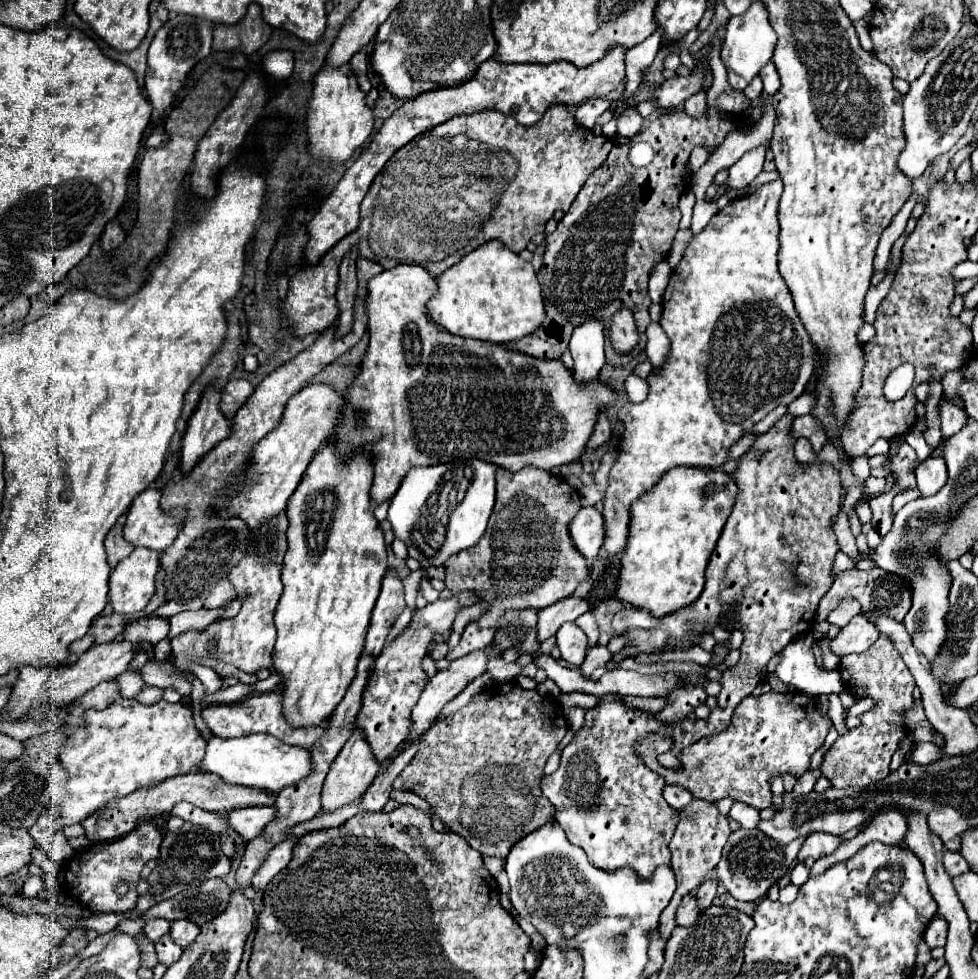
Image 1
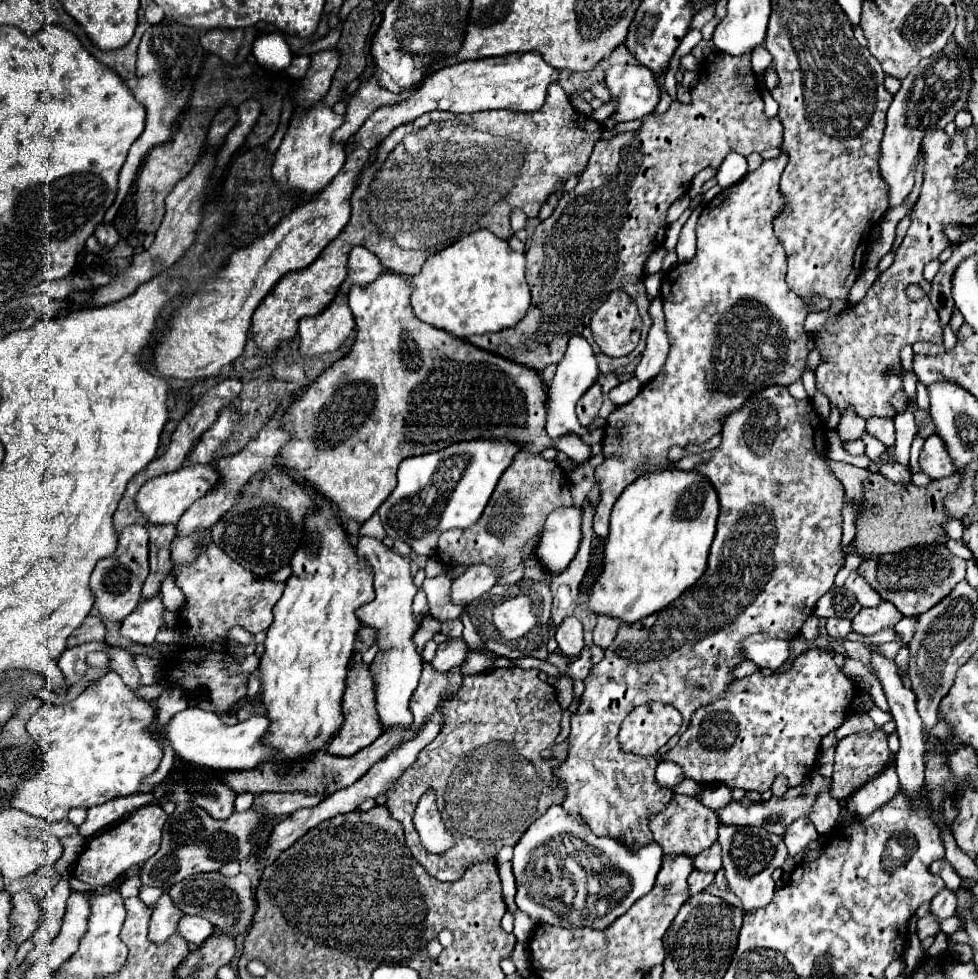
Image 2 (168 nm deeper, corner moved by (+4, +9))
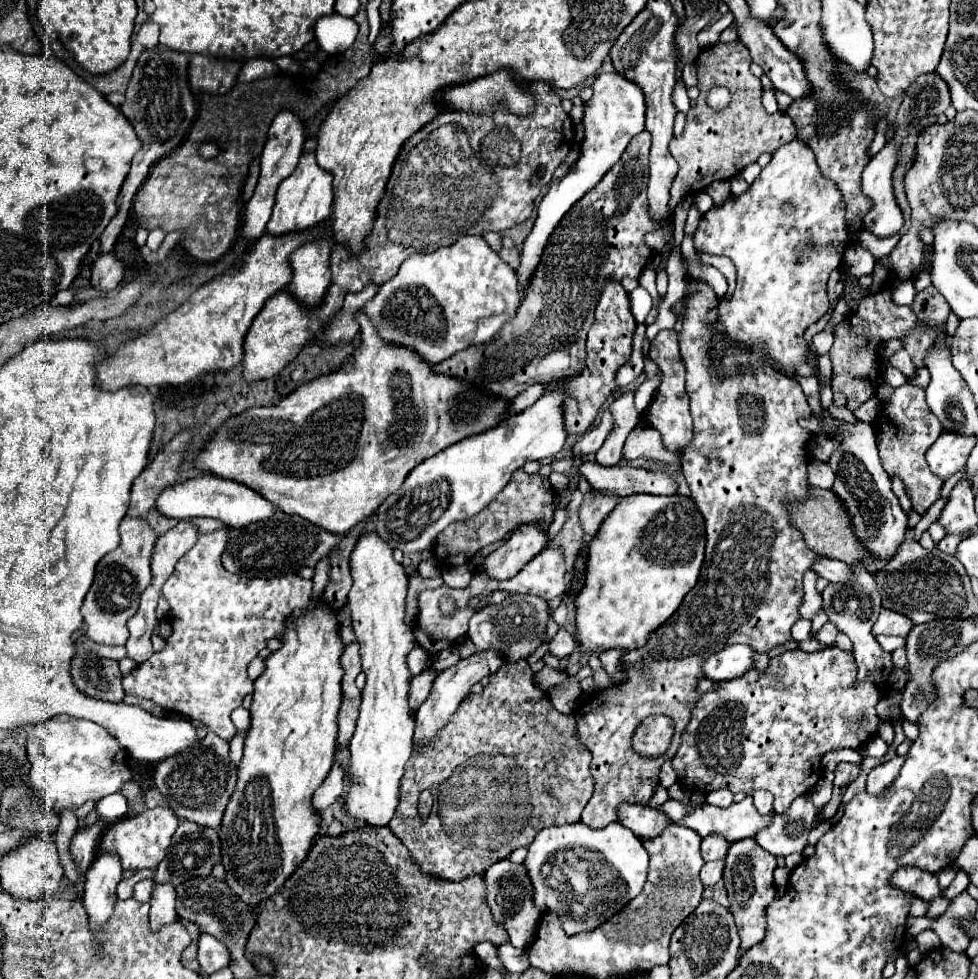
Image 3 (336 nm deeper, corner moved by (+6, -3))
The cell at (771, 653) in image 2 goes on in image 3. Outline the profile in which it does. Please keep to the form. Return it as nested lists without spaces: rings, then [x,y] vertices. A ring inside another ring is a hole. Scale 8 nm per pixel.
[[[729,645],[719,653],[713,653],[703,661],[703,675],[715,681],[727,681],[741,677],[753,667],[753,649],[749,645]]]

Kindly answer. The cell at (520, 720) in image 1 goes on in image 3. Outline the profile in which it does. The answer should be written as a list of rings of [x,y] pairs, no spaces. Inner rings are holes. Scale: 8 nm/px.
[[[527,661],[503,665],[489,677],[489,685],[483,687],[481,693],[469,693],[431,743],[413,753],[407,761],[399,789],[399,807],[389,827],[425,873],[449,881],[481,875],[491,863],[505,859],[517,847],[527,847],[541,829],[577,823],[581,819],[593,793],[593,777],[589,771],[591,753],[587,753],[587,749],[579,745],[579,737],[575,737],[575,717],[559,713],[549,697],[535,685],[533,677]],[[549,761],[557,763],[555,775],[545,771]],[[423,789],[429,789],[435,799],[431,815],[425,821],[417,811],[417,797]]]

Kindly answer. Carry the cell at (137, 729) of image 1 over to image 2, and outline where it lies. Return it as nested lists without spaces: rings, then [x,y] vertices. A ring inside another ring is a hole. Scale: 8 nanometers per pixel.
[[[107,673],[101,681],[87,687],[75,701],[67,705],[43,703],[39,711],[29,719],[27,731],[41,745],[45,753],[45,763],[42,764],[37,777],[27,779],[17,787],[13,807],[33,817],[45,819],[47,823],[53,823],[61,821],[73,807],[87,809],[117,797],[137,793],[143,779],[153,775],[153,771],[163,759],[163,747],[159,743],[157,733],[153,731],[155,719],[157,709],[149,701],[135,695],[135,691],[129,689],[117,673]]]

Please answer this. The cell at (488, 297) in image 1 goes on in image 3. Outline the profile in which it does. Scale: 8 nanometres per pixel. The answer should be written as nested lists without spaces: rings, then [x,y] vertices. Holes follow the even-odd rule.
[[[467,235],[451,247],[409,255],[399,273],[383,283],[361,311],[371,317],[383,341],[413,349],[435,365],[457,351],[491,341],[519,305],[521,291],[515,271],[481,235]]]

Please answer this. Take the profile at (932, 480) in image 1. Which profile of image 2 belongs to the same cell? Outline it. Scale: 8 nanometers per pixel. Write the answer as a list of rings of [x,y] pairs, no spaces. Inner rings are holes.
[[[931,435],[923,449],[921,449],[921,455],[919,455],[919,467],[921,471],[931,477],[931,479],[941,479],[941,477],[947,477],[951,473],[955,473],[955,467],[945,451],[945,445],[941,441],[941,437],[937,435]]]

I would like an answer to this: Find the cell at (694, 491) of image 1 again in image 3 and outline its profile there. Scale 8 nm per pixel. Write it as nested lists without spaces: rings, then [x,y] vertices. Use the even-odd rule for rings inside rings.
[[[629,495],[629,497],[619,499],[619,505],[603,519],[603,525],[599,527],[599,533],[593,537],[593,541],[587,547],[589,547],[589,557],[587,557],[585,585],[583,585],[583,589],[579,591],[579,595],[575,599],[575,611],[577,611],[575,639],[577,639],[577,643],[581,645],[581,649],[585,653],[607,651],[607,649],[637,649],[643,643],[647,643],[649,635],[677,611],[683,597],[695,587],[695,583],[699,579],[701,563],[703,563],[703,553],[705,553],[705,523],[703,523],[701,513],[695,509],[695,503],[693,503],[691,497],[683,497],[683,495],[671,495],[671,497],[663,497],[663,495]]]

